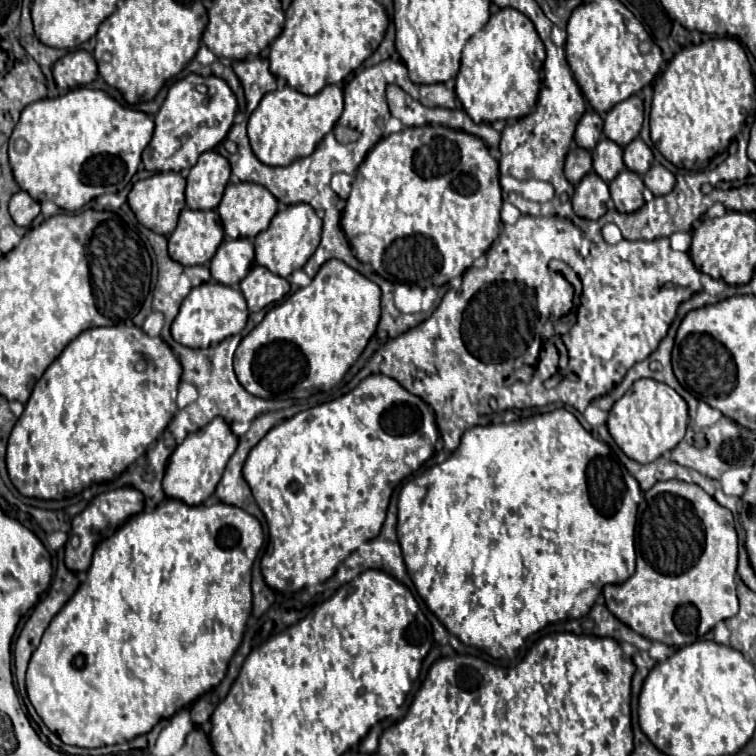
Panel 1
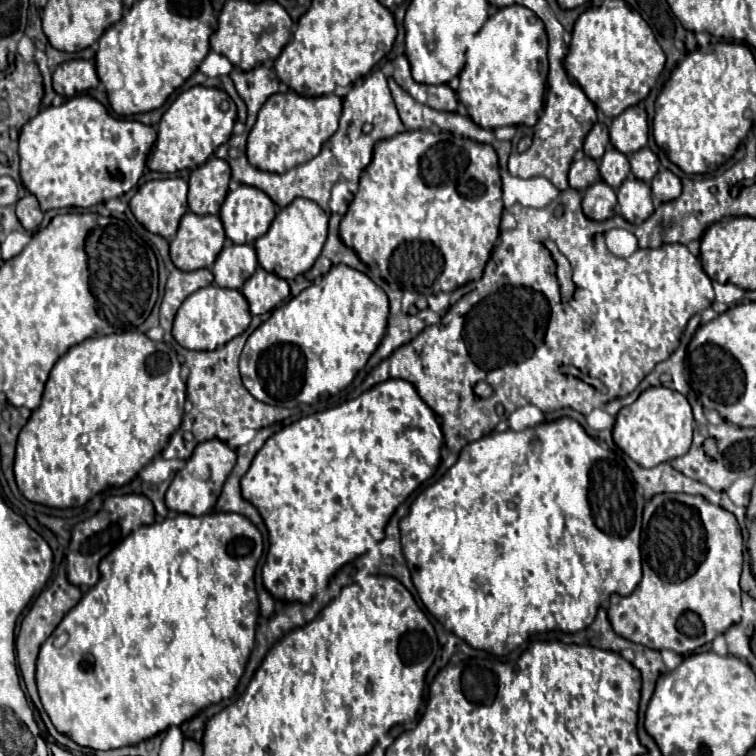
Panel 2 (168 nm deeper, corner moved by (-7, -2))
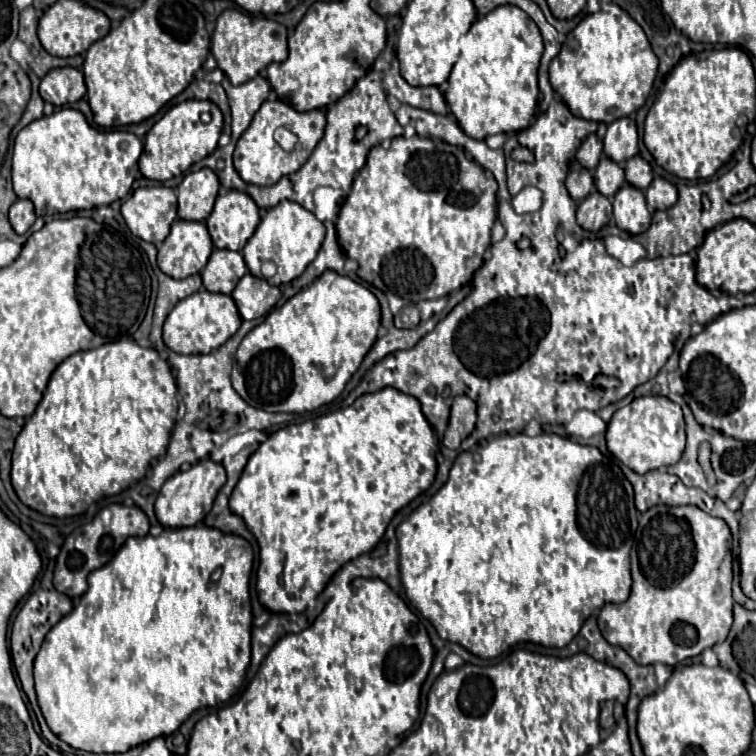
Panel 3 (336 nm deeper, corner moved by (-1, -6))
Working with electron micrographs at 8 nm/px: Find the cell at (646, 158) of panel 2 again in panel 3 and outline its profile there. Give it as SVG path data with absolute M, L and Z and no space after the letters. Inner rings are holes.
M634 156L634 158L626 160L624 172L626 172L626 180L628 180L632 186L640 188L640 190L646 190L646 188L650 186L652 178L654 178L650 164L648 164L644 158L640 158L640 156Z

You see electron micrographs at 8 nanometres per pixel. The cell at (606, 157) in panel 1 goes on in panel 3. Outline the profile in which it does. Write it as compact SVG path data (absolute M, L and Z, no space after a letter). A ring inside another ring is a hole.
M602 156L600 164L594 170L594 182L596 182L598 192L606 194L606 198L612 198L616 194L616 190L626 182L624 170L618 162Z

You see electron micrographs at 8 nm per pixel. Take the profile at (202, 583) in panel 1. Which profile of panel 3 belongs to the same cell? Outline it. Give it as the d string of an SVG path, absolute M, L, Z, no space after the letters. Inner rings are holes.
M206 524L188 526L188 528L164 528L160 536L144 536L144 538L128 538L118 554L102 568L90 572L88 590L80 598L78 606L66 614L52 630L46 634L46 640L34 660L34 682L38 704L42 706L42 714L50 726L50 730L78 750L88 752L128 752L138 744L150 742L158 736L170 736L176 732L182 722L198 708L218 706L228 702L238 688L242 686L246 668L251 660L252 608L250 608L250 572L252 572L252 548L244 538L236 534L222 534L222 530L214 530ZM220 570L222 576L218 582L212 582L212 574Z

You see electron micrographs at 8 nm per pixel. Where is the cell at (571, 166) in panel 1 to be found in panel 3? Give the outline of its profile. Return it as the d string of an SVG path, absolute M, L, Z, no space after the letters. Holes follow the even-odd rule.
M586 168L572 170L568 174L568 178L566 178L566 190L576 202L586 198L592 192L592 186L594 186L594 178L592 178L592 174Z

